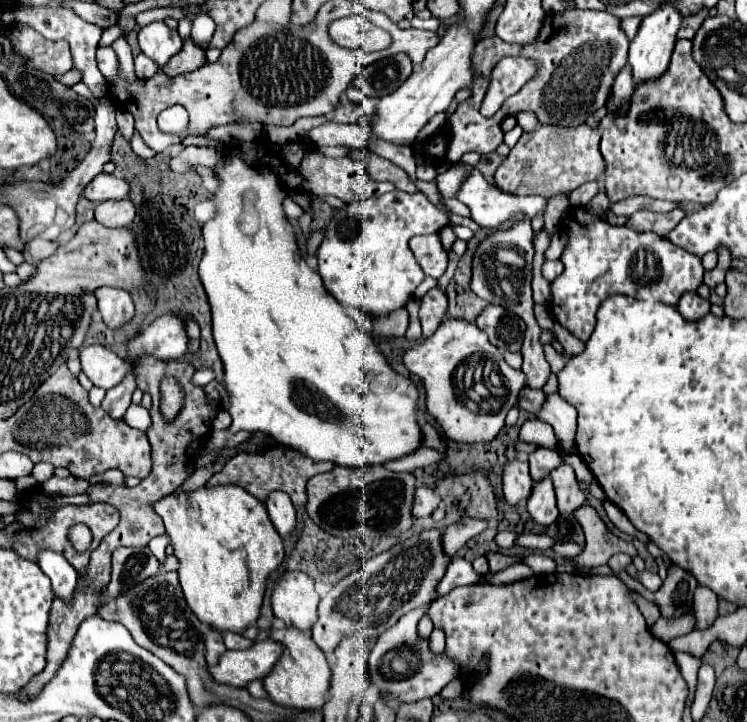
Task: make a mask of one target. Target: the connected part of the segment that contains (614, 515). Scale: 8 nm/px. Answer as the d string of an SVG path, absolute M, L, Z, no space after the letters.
M605 500L603 502L603 506L605 506L605 512L607 512L607 516L609 516L609 520L619 528L619 530L623 530L623 532L627 532L627 534L631 534L633 538L639 538L641 542L647 542L649 538L645 536L645 534L641 534L639 530L635 530L631 524L629 524L629 520L625 518L625 514L613 504L613 502L609 502L609 500Z

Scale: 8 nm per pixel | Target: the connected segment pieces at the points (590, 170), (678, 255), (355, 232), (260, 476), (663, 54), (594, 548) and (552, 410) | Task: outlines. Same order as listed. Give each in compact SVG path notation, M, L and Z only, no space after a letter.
M537 126L533 132L525 132L519 142L513 146L511 154L499 164L495 172L495 186L501 192L509 194L539 194L545 198L553 198L557 194L569 196L575 188L579 188L585 182L597 180L605 170L605 160L599 152L599 130L589 126L577 126L577 128L563 128L563 126Z
M575 208L573 216L571 210L563 222L563 228L569 230L569 242L561 256L565 264L565 272L551 282L551 312L555 320L569 330L575 338L585 342L589 334L595 330L597 324L597 310L603 300L615 294L625 294L635 300L647 302L663 302L663 304L677 304L685 292L697 292L703 284L703 264L699 256L689 254L687 250L671 244L667 238L661 238L655 232L635 232L625 226L611 226L609 222L601 220L599 216L589 214L585 208Z
M401 190L387 192L377 198L367 198L361 202L351 202L343 210L335 210L333 218L327 224L325 240L317 250L319 274L325 282L325 288L341 304L357 308L365 316L389 316L391 312L403 308L409 298L413 298L415 288L423 282L425 274L417 266L413 252L409 248L409 238L415 234L435 234L449 224L445 212L435 208L425 194L415 192L407 194Z
M273 446L273 448L265 448L257 454L253 452L241 452L237 456L233 456L223 468L221 472L213 474L213 478L207 482L207 486L225 486L225 484L239 484L243 486L249 494L253 494L259 502L265 504L267 496L271 494L271 490L283 490L291 496L295 506L305 506L307 504L307 492L305 492L305 484L311 476L321 474L321 472L331 472L335 468L335 464L331 462L315 462L313 458L307 458L307 454L297 452L293 448L287 446Z
M663 4L657 12L643 18L637 36L631 40L631 46L629 46L629 66L635 78L635 86L639 82L649 82L651 78L659 78L665 74L671 62L671 50L675 48L679 24L681 24L681 16L671 4Z
M585 504L575 512L575 518L579 518L579 524L587 538L587 546L585 546L583 554L579 554L577 558L571 560L577 570L605 566L609 562L609 558L619 552L625 552L631 558L635 558L635 554L637 554L635 546L631 542L617 538L613 532L609 532L595 508Z
M559 394L547 396L545 406L537 414L539 420L553 426L557 442L563 452L577 454L575 450L575 428L577 428L577 410L565 402Z

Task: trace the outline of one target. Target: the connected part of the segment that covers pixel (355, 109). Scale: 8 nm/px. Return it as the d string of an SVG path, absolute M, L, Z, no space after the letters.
M341 104L333 114L331 114L331 120L333 122L337 122L337 124L353 124L353 122L357 122L359 118L363 116L363 112L361 112L361 108L359 108L359 104Z

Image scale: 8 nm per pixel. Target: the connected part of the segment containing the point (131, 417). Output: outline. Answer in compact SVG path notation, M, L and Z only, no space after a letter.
M131 404L127 414L123 416L123 420L131 426L131 428L137 428L137 430L147 430L151 426L151 416L149 416L149 410L145 410L141 404Z

